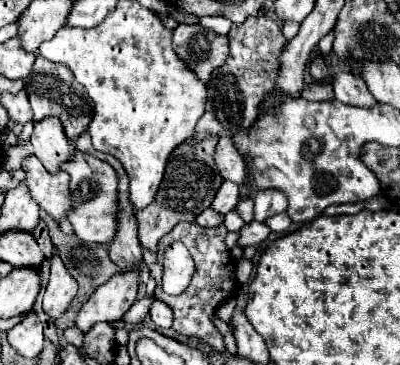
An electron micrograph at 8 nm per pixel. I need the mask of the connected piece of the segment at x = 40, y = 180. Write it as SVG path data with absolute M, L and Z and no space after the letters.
M31 155L23 163L23 169L27 173L25 185L29 187L31 197L39 203L43 211L47 211L57 223L61 223L61 219L65 219L67 213L73 209L67 173L49 173L35 155Z

